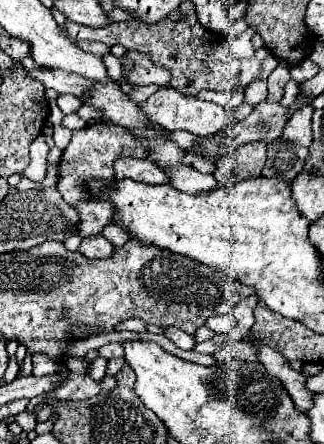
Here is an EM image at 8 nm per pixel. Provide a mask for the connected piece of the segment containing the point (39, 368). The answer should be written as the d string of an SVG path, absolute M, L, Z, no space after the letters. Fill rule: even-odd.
M32 356L32 364L34 364L34 370L32 374L34 376L46 376L46 374L56 374L58 370L64 368L64 362L54 362L50 360L48 356Z

